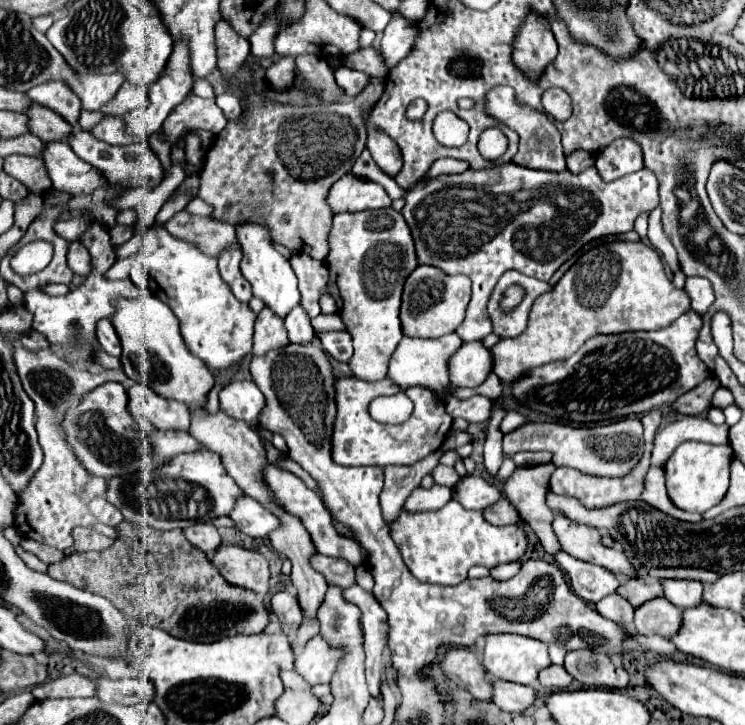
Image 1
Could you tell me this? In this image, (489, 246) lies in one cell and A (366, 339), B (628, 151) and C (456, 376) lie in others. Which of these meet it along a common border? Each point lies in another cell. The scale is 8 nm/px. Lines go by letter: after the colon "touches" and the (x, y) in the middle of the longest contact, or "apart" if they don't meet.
A: touches (410, 235)
B: touches (616, 178)
C: touches (472, 341)

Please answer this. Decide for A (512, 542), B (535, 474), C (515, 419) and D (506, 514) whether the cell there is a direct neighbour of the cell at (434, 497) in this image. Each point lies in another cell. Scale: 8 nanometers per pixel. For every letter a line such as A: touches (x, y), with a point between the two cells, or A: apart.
A: touches (426, 510)
B: apart
C: apart
D: apart

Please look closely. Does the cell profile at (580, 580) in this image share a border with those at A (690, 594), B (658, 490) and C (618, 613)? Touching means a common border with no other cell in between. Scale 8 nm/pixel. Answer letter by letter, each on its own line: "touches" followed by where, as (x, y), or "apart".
A: apart
B: apart
C: touches (605, 597)

